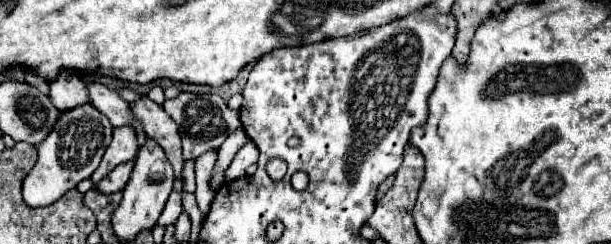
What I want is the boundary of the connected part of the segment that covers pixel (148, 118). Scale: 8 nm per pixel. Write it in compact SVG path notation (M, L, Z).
M141 95L137 101L129 105L131 105L131 115L135 117L135 121L141 123L143 131L151 139L159 139L159 145L165 149L167 159L173 165L175 177L181 177L185 161L183 161L183 151L181 151L181 135L175 121L171 121L165 109L153 103L147 95Z

